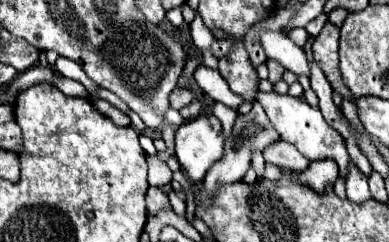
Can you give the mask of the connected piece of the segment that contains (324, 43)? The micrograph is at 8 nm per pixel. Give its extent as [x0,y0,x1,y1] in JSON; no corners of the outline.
[312,22,356,102]

